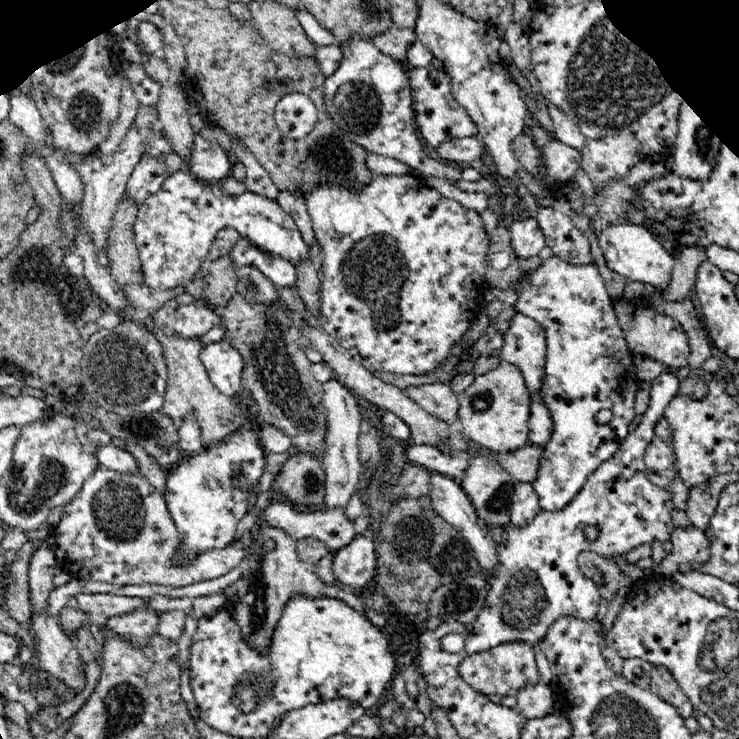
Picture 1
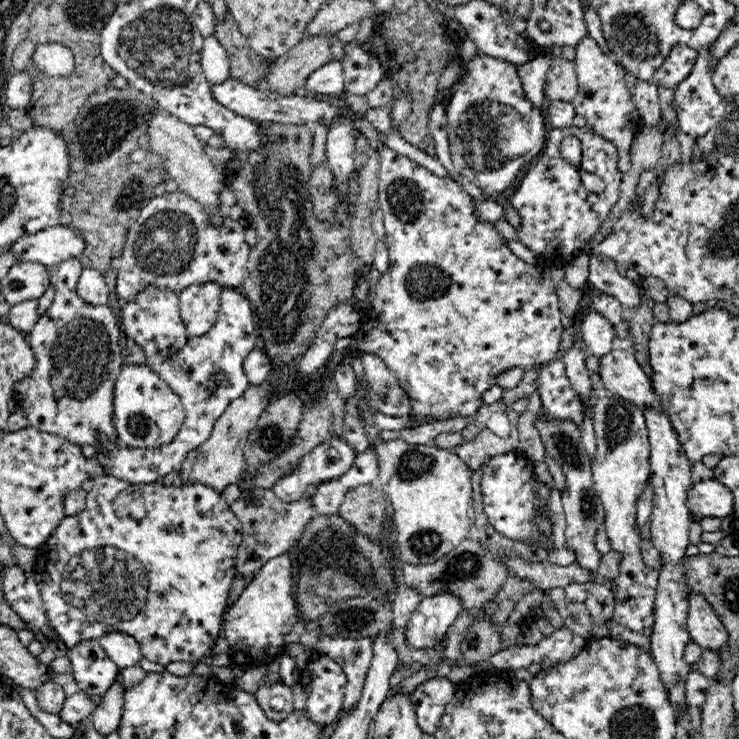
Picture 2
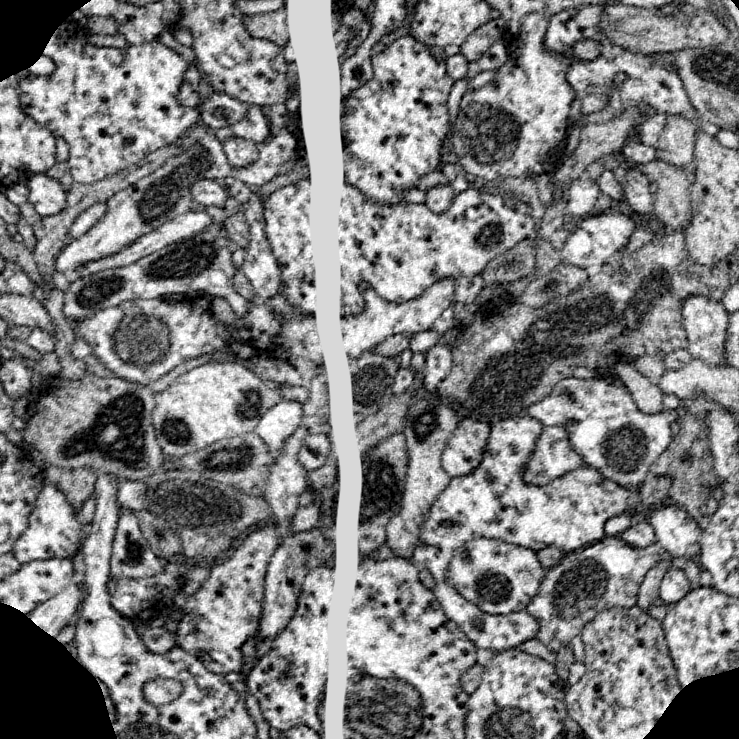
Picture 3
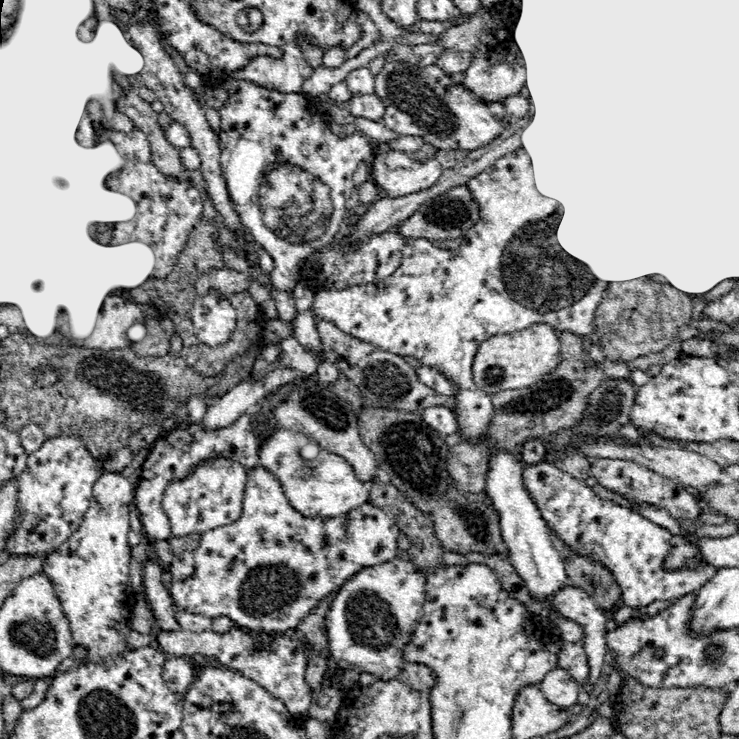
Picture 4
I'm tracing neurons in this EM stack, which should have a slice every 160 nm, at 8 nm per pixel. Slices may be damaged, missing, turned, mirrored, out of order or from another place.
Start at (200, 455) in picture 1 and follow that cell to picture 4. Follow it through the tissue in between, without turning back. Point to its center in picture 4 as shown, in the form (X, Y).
(372, 623)

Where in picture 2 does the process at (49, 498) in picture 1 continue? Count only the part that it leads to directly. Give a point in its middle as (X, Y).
(28, 280)

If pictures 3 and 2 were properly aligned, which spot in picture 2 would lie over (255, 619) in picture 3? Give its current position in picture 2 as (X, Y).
(241, 610)

